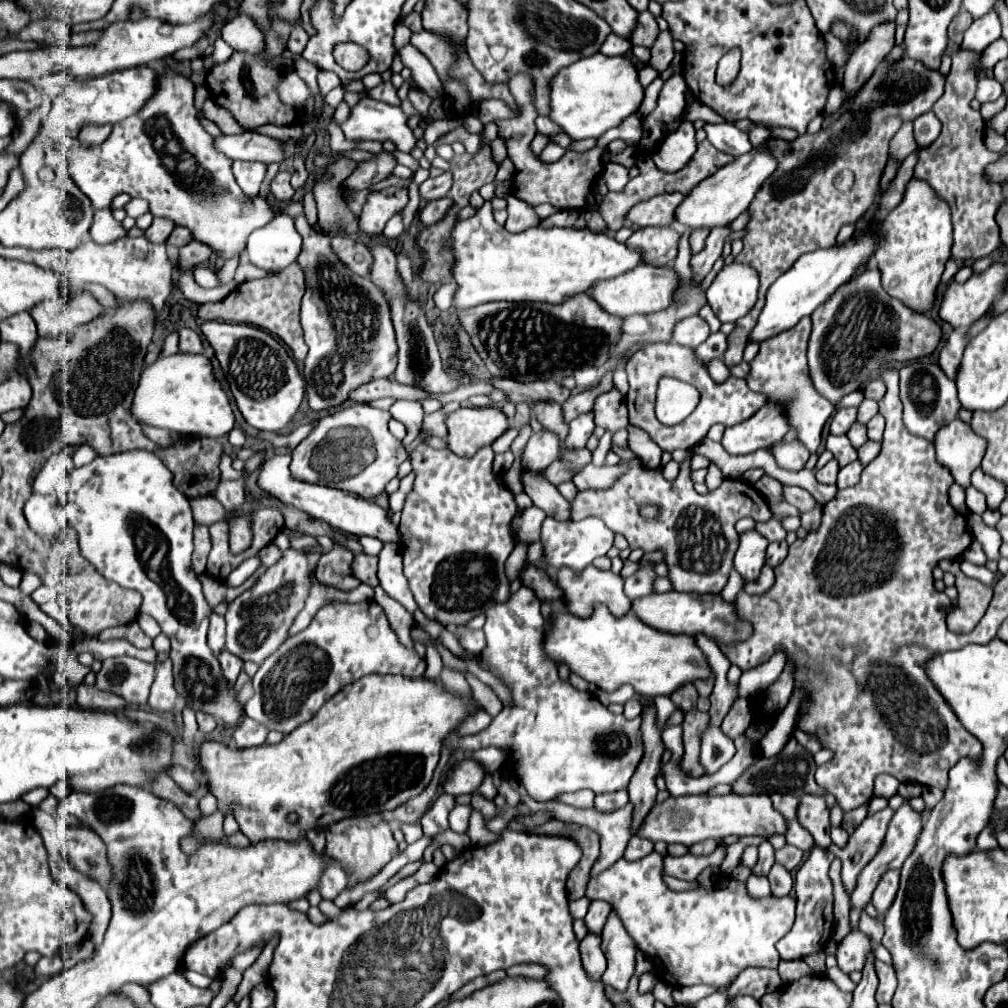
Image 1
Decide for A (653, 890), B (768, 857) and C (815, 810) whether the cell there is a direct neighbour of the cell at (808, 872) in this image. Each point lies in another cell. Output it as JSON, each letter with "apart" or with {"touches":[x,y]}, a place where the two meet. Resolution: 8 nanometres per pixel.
{"A":{"touches":[788,932]},"B":"apart","C":{"touches":[821,847]}}

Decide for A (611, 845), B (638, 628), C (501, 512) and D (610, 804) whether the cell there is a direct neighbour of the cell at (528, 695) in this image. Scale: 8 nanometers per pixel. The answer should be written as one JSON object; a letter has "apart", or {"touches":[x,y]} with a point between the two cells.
{"A":{"touches":[527,792]},"B":{"touches":[545,651]},"C":{"touches":[497,603]},"D":{"touches":[611,791]}}

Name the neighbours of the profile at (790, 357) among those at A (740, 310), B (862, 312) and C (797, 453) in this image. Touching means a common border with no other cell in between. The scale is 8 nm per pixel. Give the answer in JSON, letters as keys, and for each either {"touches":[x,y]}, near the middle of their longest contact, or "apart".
{"A":"apart","B":{"touches":[808,367]},"C":{"touches":[804,444]}}

